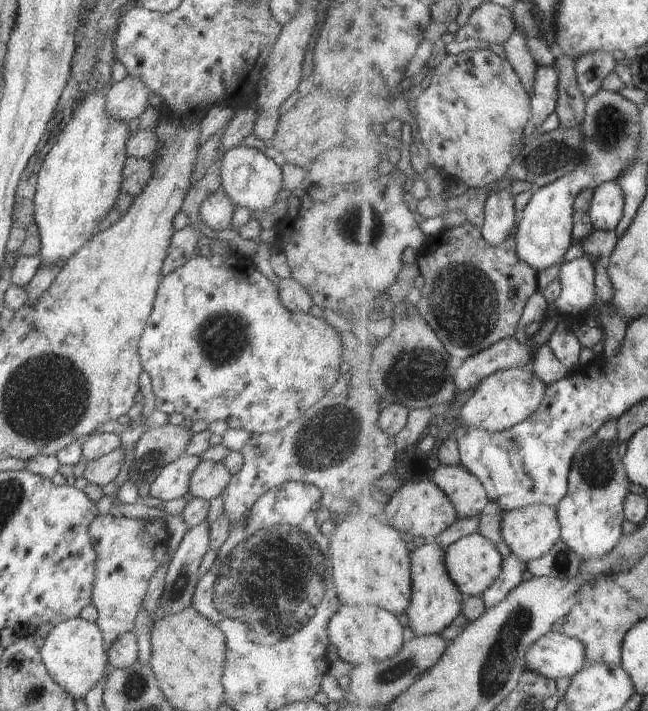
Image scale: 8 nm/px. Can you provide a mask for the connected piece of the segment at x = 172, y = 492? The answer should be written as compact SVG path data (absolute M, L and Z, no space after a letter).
M182 454L180 458L162 468L158 478L150 485L149 493L166 503L186 496L189 491L190 477L201 461L199 456Z

